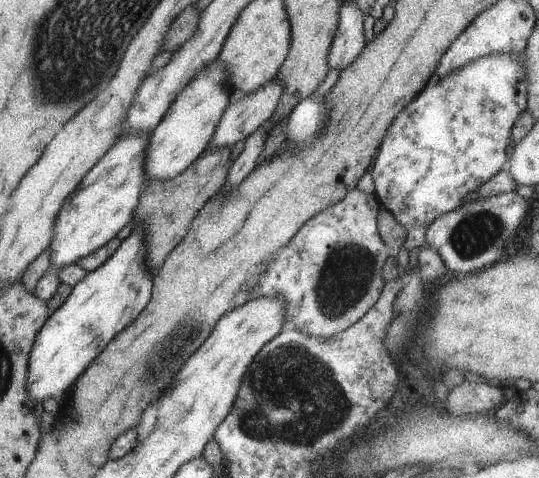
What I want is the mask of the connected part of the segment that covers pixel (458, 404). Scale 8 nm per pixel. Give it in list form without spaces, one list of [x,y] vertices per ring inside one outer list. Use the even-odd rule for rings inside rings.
[[[464,380],[449,390],[446,411],[452,415],[483,414],[502,405],[504,393],[496,382]]]

